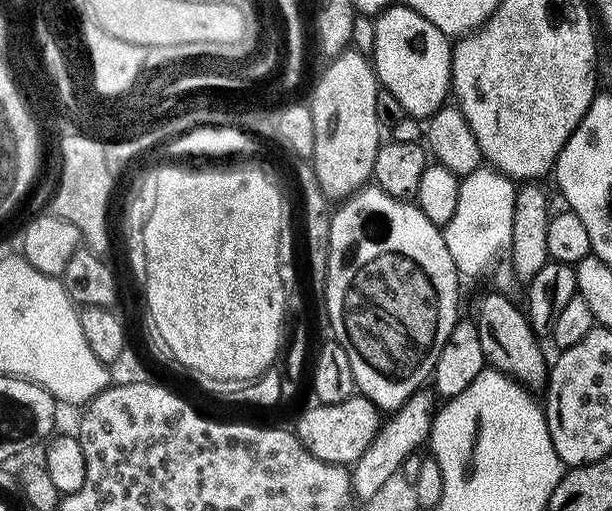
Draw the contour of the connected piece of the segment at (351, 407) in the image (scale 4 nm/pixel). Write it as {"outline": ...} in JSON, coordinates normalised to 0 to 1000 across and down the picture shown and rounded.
{"outline":[[[575,775],[556,787],[515,791],[489,818],[485,847],[495,875],[521,900],[542,904],[552,912],[577,908],[603,877],[603,869],[616,853],[623,832],[623,806],[600,779]]]}

